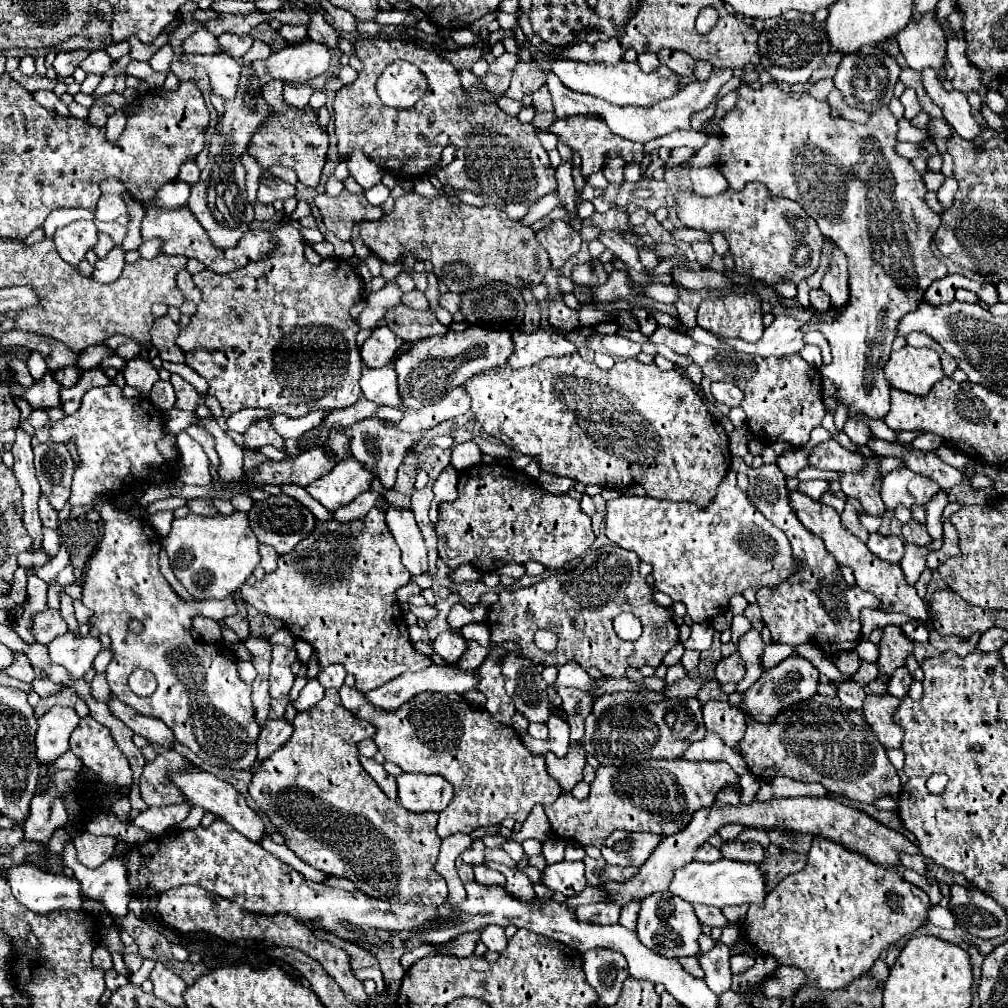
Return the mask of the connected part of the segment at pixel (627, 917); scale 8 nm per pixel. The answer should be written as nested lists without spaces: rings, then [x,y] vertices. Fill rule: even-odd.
[[[634,902],[634,904],[626,904],[624,908],[622,908],[622,914],[620,914],[620,924],[622,926],[626,926],[626,928],[630,928],[630,930],[634,930],[636,928],[636,916],[638,916],[638,908],[640,906],[640,902]]]

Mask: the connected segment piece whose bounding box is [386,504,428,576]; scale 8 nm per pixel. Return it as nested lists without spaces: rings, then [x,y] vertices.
[[[390,504],[386,512],[386,524],[402,550],[402,560],[408,572],[414,576],[424,574],[428,570],[426,546],[422,532],[414,520],[414,512],[410,508],[396,508]]]

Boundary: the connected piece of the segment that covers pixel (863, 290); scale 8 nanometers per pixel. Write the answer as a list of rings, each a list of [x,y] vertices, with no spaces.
[[[740,84],[738,102],[730,112],[726,112],[720,128],[722,150],[718,168],[722,168],[720,172],[728,184],[738,190],[748,182],[762,182],[774,196],[784,196],[798,202],[818,222],[822,234],[848,256],[850,302],[846,308],[838,310],[838,322],[818,324],[812,328],[820,330],[832,346],[832,364],[820,368],[820,372],[824,378],[834,382],[838,402],[848,408],[844,434],[852,440],[852,444],[866,446],[874,434],[870,426],[856,416],[884,420],[888,414],[890,384],[884,376],[884,366],[896,338],[896,320],[900,320],[908,308],[916,308],[926,288],[934,280],[948,274],[944,262],[936,258],[930,248],[932,236],[940,226],[940,216],[926,206],[926,186],[922,184],[920,174],[912,168],[910,160],[894,152],[898,132],[896,118],[888,106],[884,106],[872,112],[866,124],[856,124],[844,118],[832,118],[828,104],[818,102],[812,96],[802,96],[796,100],[774,84],[766,84],[760,90]]]

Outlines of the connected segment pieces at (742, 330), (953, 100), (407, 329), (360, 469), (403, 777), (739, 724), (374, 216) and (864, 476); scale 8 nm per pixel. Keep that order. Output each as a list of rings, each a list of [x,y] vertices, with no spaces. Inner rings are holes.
[[[752,294],[706,298],[698,308],[698,326],[720,338],[756,342],[764,330],[760,300]]]
[[[924,70],[922,80],[924,80],[926,94],[936,102],[936,106],[942,108],[944,118],[954,126],[956,134],[964,140],[974,142],[980,136],[982,128],[972,118],[972,110],[966,100],[966,94],[962,94],[958,90],[948,92],[948,90],[940,88],[940,80],[938,80],[936,72],[932,72],[932,70]]]
[[[398,304],[390,312],[386,312],[386,322],[388,328],[406,342],[416,342],[440,332],[448,332],[448,326],[440,324],[432,310],[412,310],[404,304]]]
[[[342,460],[332,472],[306,486],[306,492],[318,500],[326,510],[334,512],[340,504],[348,504],[354,496],[368,490],[372,472],[356,460]]]
[[[400,774],[398,802],[410,812],[440,812],[452,800],[452,784],[440,776]]]
[[[710,700],[702,706],[704,712],[704,726],[708,732],[718,734],[726,746],[738,748],[738,742],[744,738],[746,720],[740,716],[736,706],[728,702]]]
[[[342,190],[338,196],[316,194],[314,204],[322,214],[326,230],[334,232],[340,240],[350,240],[354,224],[364,220],[380,220],[384,216],[380,206],[372,206],[362,194],[352,194],[348,190]]]
[[[868,458],[868,466],[860,472],[850,472],[850,474],[842,474],[842,492],[846,496],[852,496],[856,500],[860,500],[862,508],[866,514],[870,516],[884,516],[886,506],[880,498],[880,480],[878,476],[878,460],[876,458]]]

